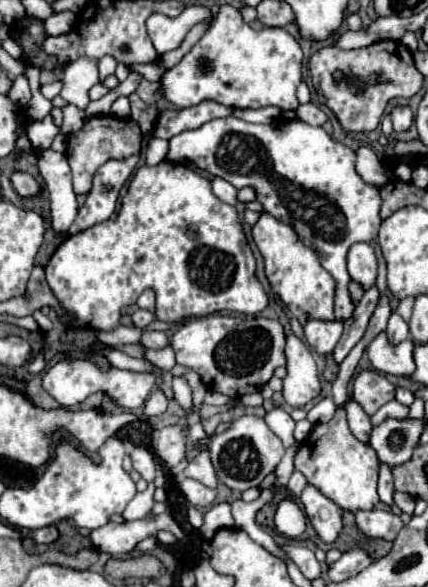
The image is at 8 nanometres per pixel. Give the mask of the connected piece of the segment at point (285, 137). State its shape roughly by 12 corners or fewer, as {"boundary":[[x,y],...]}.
{"boundary":[[235,116],[169,140],[251,186],[355,306],[345,266],[381,226],[381,194],[355,152],[301,120]]}

